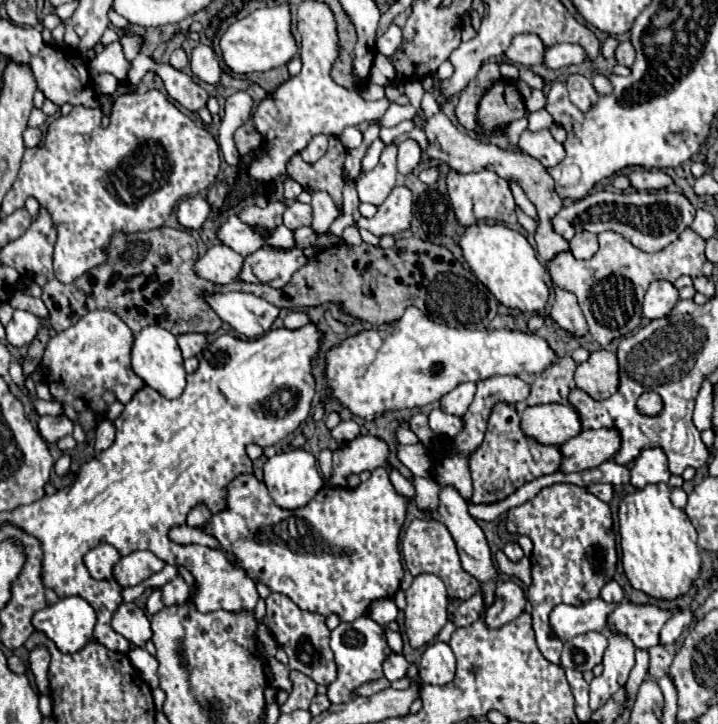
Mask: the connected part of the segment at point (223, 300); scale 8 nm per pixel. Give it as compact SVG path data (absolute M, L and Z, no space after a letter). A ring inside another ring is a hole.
M202 292L208 306L238 334L254 338L270 330L280 310L250 292Z

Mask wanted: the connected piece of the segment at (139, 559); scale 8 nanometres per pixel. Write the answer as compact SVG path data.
M142 550L142 552L132 552L128 556L122 556L116 566L114 566L114 580L126 588L126 586L136 586L144 580L148 580L152 574L160 572L164 568L164 562L156 558L152 552Z

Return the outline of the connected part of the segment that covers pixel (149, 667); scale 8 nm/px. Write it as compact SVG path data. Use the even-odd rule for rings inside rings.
M132 648L128 652L130 662L134 664L134 668L142 674L142 678L150 684L150 688L158 688L158 660L144 648Z

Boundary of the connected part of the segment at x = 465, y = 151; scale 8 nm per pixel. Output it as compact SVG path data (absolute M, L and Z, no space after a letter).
M438 112L434 114L426 126L424 126L424 132L426 132L426 138L428 138L428 146L422 150L422 158L420 162L444 162L448 164L454 172L478 172L482 168L488 168L488 170L494 170L498 176L502 176L504 180L508 182L516 182L524 194L528 196L528 200L536 206L538 210L538 218L540 218L540 226L534 234L536 238L536 246L538 246L538 254L544 262L552 260L556 254L560 252L566 252L568 250L568 242L560 236L560 234L554 234L552 232L552 226L550 226L550 218L560 212L564 200L560 200L560 196L556 196L556 188L552 184L552 176L548 176L548 170L532 156L528 156L526 152L516 152L516 150L502 150L498 148L496 144L492 142L486 142L486 140L480 140L478 136L472 138L468 136L466 132L460 132L444 112Z

